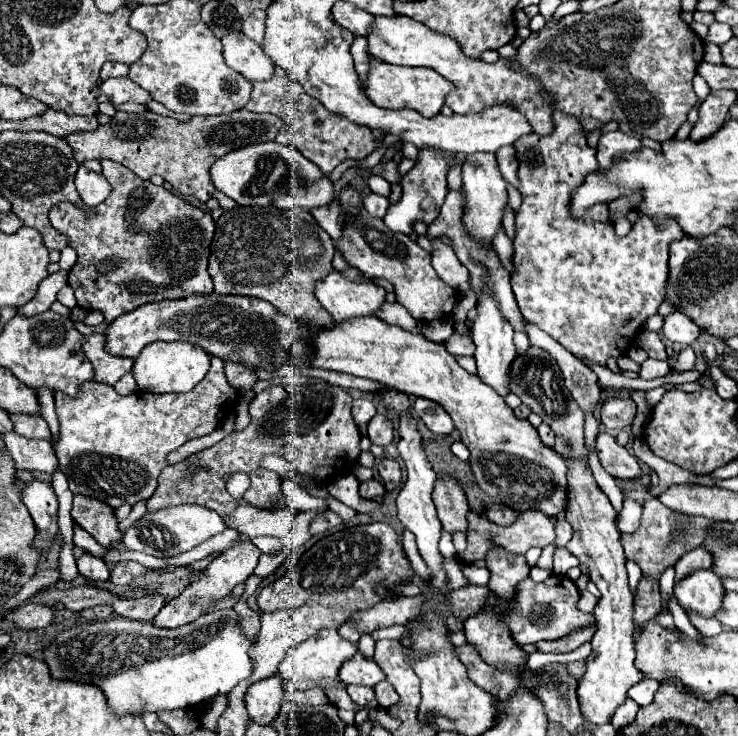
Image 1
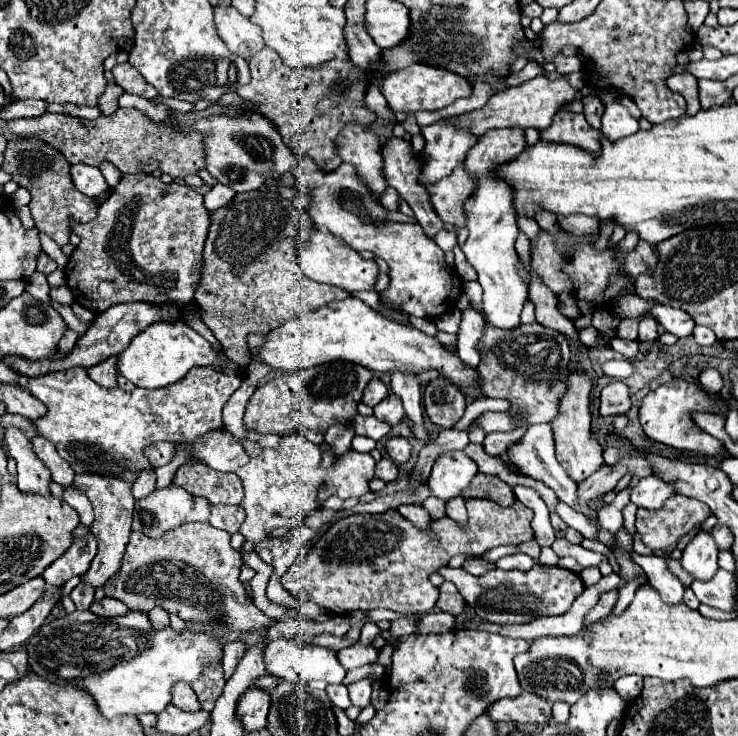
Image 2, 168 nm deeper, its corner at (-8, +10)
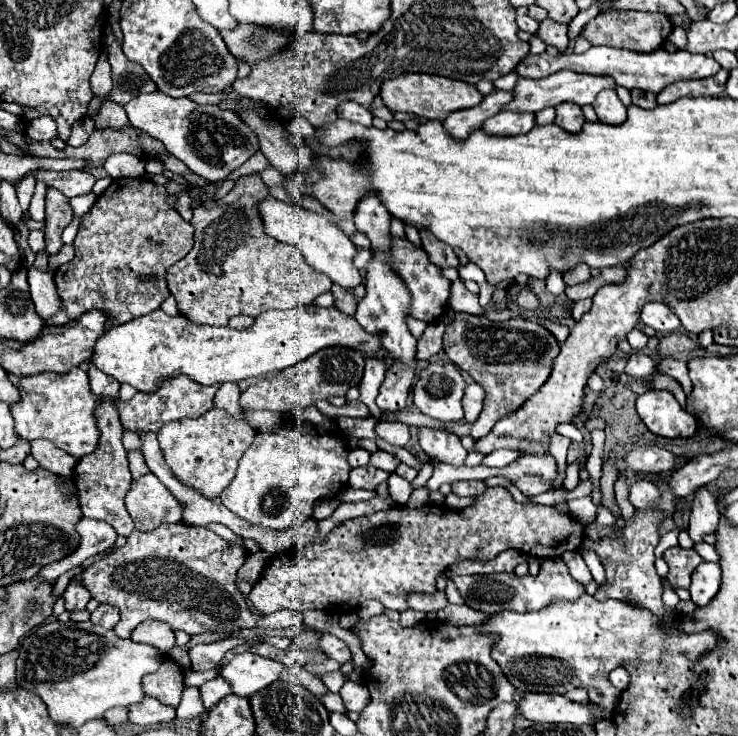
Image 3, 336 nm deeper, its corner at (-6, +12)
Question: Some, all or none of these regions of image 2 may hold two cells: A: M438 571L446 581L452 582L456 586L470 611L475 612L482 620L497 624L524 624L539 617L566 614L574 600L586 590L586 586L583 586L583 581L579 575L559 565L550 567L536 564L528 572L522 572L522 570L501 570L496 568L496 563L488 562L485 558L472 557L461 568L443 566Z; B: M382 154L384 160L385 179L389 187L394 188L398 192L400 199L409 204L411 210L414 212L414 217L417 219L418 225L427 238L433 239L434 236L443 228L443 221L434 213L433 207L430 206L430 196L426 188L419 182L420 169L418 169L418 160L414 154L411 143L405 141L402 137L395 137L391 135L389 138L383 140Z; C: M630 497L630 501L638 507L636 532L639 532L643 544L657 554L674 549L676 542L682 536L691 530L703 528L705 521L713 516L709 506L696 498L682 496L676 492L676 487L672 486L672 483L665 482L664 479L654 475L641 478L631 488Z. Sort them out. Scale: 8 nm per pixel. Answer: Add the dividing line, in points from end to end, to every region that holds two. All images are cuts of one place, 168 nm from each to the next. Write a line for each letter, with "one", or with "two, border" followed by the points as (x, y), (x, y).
A: two, border (463, 567), (466, 571), (475, 575), (480, 575), (488, 569), (495, 568)
B: one
C: two, border (678, 493), (672, 495), (656, 509), (649, 509), (643, 506), (638, 507)

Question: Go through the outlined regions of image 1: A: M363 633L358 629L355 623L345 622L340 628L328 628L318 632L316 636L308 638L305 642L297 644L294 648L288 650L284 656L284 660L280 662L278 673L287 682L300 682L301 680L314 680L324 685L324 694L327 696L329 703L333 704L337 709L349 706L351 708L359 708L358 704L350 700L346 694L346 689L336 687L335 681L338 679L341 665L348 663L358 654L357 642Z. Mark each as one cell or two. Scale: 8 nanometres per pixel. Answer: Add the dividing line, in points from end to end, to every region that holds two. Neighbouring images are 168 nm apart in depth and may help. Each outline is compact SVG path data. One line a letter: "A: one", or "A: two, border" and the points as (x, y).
A: two, border (337, 629), (336, 631), (342, 637), (356, 643)

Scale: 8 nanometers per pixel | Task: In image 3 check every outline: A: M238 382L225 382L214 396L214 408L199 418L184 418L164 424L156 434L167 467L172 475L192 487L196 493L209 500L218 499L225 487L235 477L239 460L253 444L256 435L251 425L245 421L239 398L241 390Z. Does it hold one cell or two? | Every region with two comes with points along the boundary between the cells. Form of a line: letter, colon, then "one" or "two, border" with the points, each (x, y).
A: two, border (214, 408), (222, 409), (236, 419), (244, 421)

